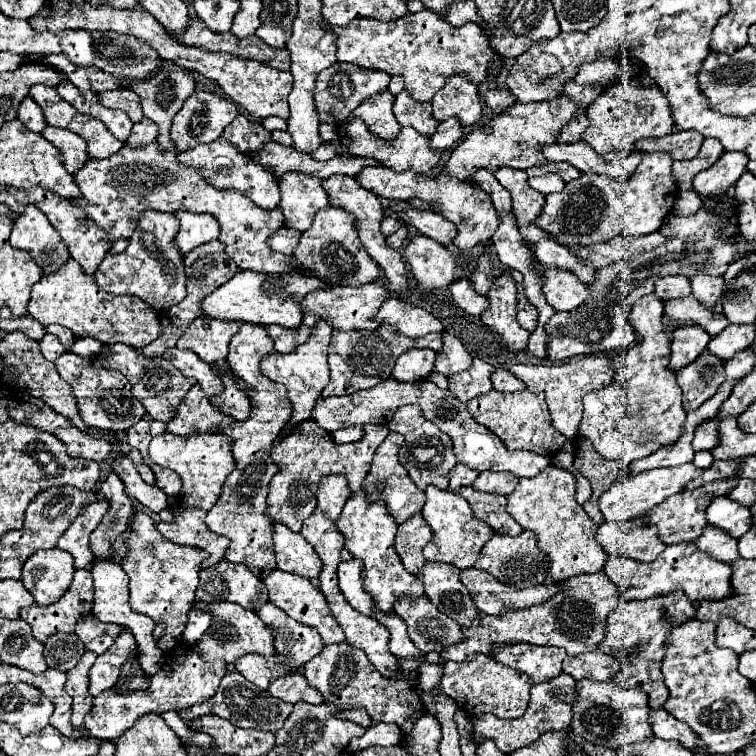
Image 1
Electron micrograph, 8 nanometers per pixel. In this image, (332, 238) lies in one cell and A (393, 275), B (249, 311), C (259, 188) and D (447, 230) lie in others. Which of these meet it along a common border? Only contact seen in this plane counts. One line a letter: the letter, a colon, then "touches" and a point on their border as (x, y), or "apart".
A: touches (358, 235)
B: touches (315, 276)
C: apart
D: apart

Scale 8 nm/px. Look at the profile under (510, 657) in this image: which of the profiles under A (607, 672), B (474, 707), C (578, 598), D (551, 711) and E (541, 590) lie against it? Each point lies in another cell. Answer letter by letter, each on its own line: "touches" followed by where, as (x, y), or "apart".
A: touches (562, 663)
B: touches (512, 667)
C: touches (533, 644)
D: touches (547, 681)
E: apart

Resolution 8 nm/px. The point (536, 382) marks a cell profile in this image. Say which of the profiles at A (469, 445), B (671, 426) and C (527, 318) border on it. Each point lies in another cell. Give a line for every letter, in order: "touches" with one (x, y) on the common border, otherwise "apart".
A: apart
B: touches (591, 391)
C: apart

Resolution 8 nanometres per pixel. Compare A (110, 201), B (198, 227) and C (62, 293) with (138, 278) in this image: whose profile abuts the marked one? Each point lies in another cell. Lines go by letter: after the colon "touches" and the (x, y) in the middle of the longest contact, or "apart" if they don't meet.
A: touches (143, 211)
B: touches (176, 234)
C: touches (125, 294)

